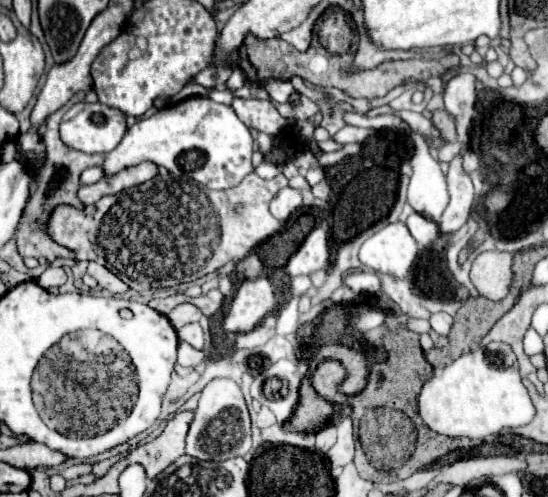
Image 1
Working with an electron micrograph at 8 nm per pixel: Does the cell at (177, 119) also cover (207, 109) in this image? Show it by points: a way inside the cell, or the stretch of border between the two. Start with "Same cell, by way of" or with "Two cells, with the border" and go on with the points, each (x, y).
Same cell, by way of (192, 119)

